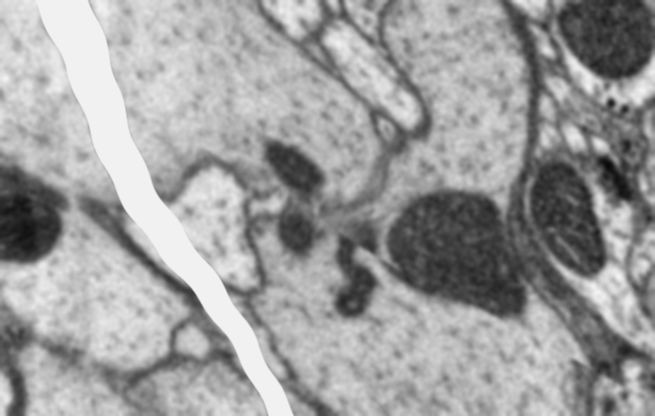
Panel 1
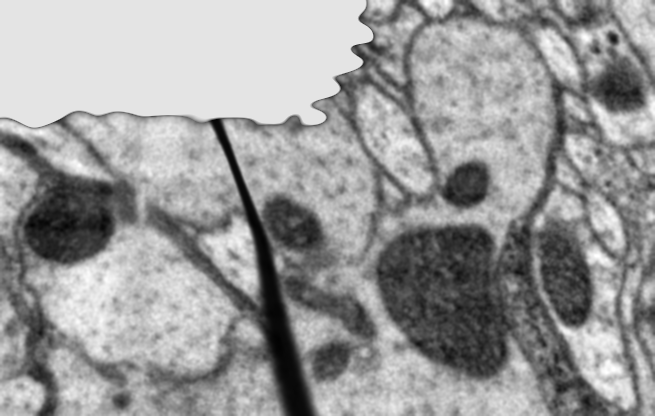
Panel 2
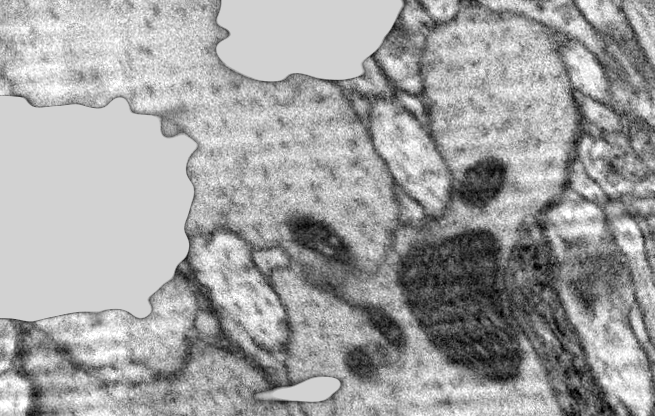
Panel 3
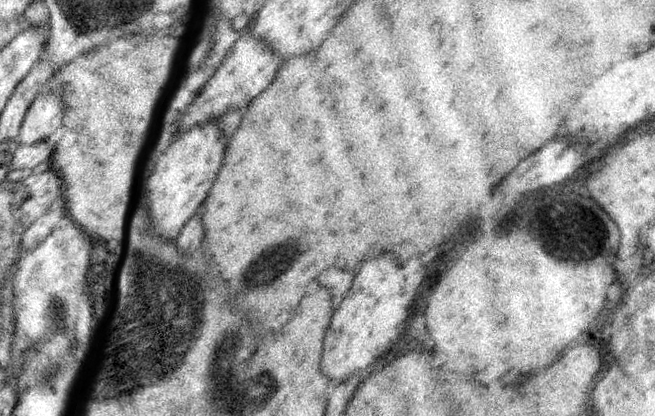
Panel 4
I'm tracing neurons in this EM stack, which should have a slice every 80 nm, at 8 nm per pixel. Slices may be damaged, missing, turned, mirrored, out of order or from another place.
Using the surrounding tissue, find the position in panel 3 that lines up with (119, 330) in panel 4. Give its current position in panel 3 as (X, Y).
(491, 316)

